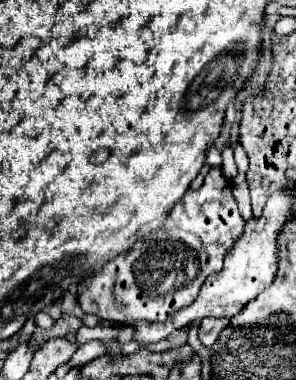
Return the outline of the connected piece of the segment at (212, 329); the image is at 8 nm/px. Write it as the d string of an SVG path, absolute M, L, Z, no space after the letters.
M211 318L201 320L201 328L199 328L201 342L205 346L211 346L217 340L217 336L221 334L221 330L227 326L229 326L229 320L211 320Z

